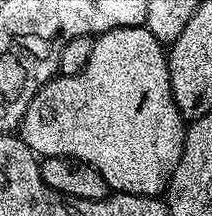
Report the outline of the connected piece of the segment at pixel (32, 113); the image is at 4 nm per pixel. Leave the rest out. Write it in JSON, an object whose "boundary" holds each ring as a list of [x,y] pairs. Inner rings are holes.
{"boundary":[[[144,26],[136,28],[117,28],[111,32],[104,32],[97,37],[92,46],[92,58],[88,58],[88,66],[80,70],[80,74],[75,76],[57,75],[49,80],[40,91],[36,98],[28,106],[20,125],[20,135],[22,141],[27,144],[39,157],[44,156],[75,156],[100,170],[108,182],[108,186],[114,192],[127,192],[137,196],[157,196],[161,197],[170,187],[170,179],[180,162],[180,154],[184,150],[186,141],[187,121],[180,114],[180,110],[174,101],[172,86],[170,85],[170,61],[167,49],[160,43],[154,35]]]}

